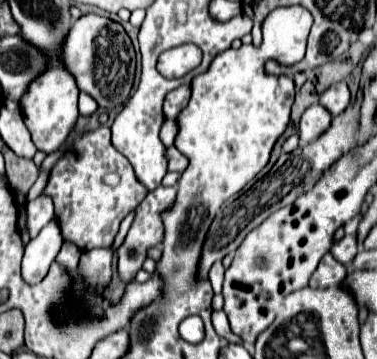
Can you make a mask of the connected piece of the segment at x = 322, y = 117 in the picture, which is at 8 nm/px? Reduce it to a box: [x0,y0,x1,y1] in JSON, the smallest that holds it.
[299,103,331,143]

